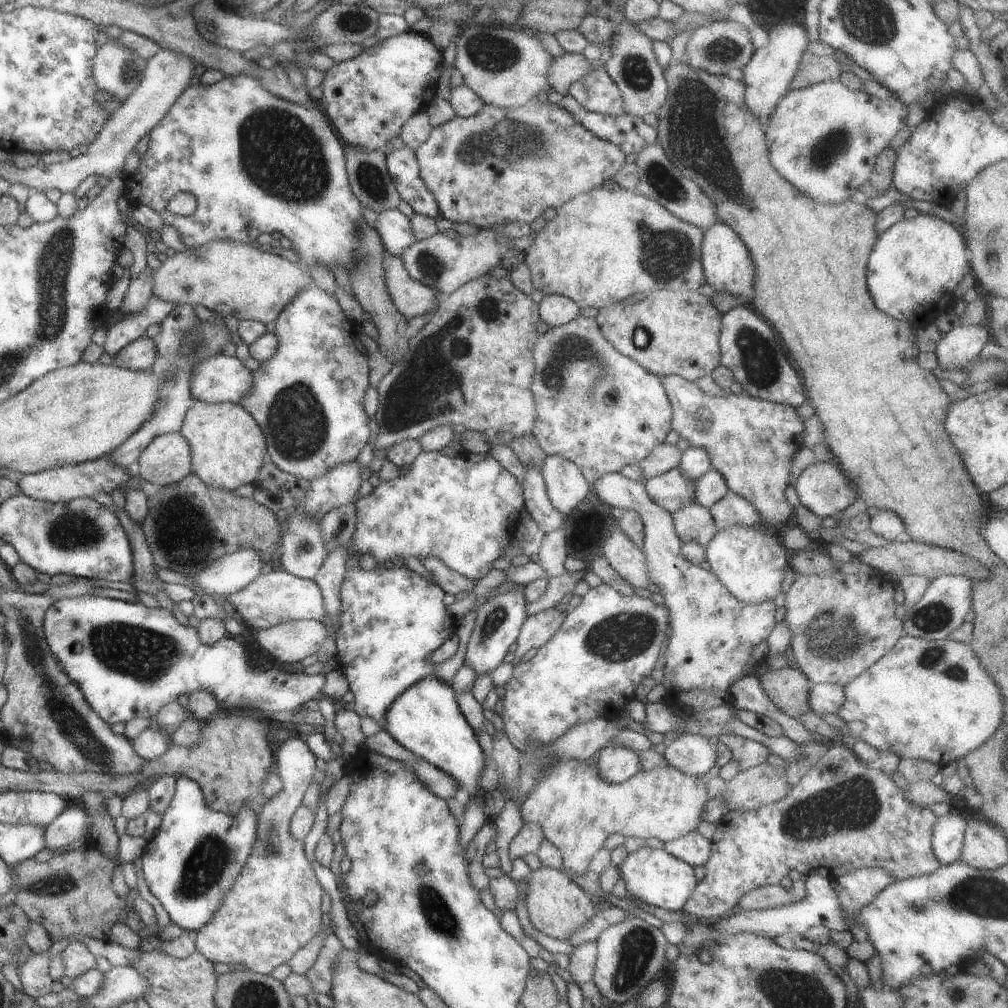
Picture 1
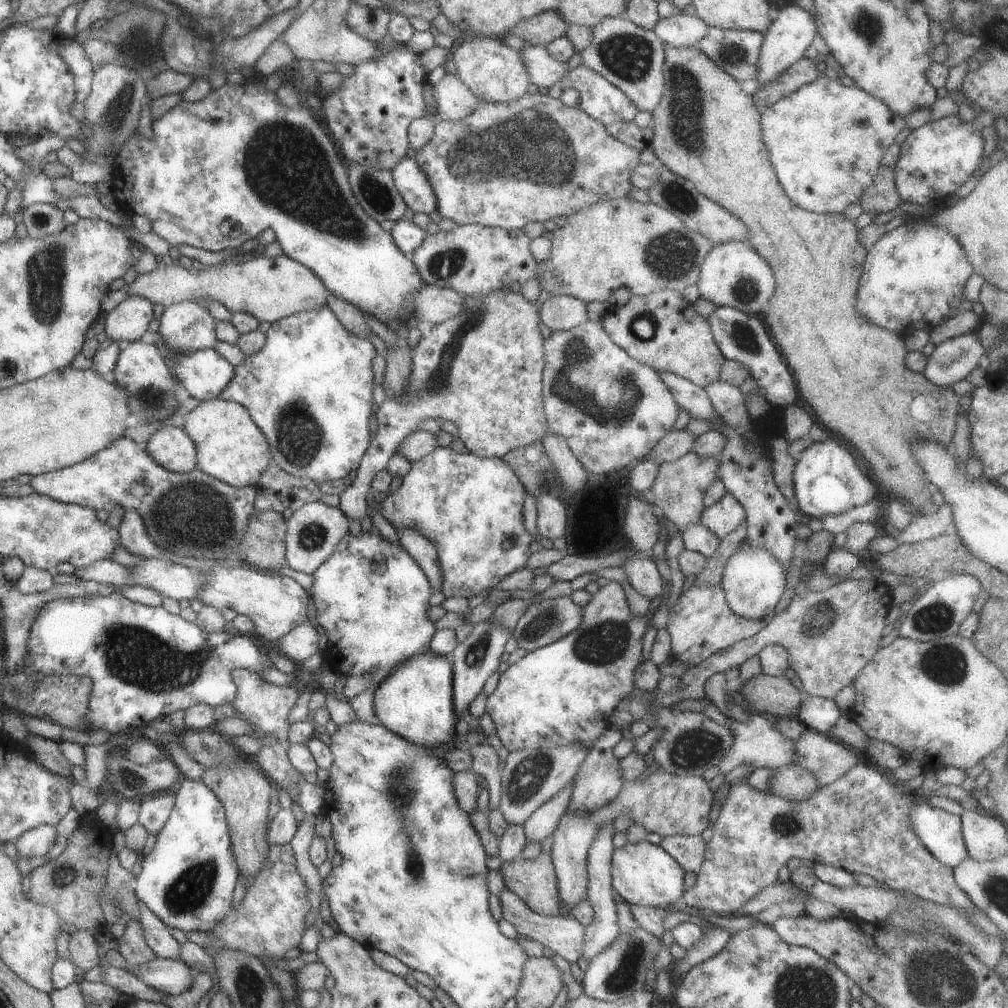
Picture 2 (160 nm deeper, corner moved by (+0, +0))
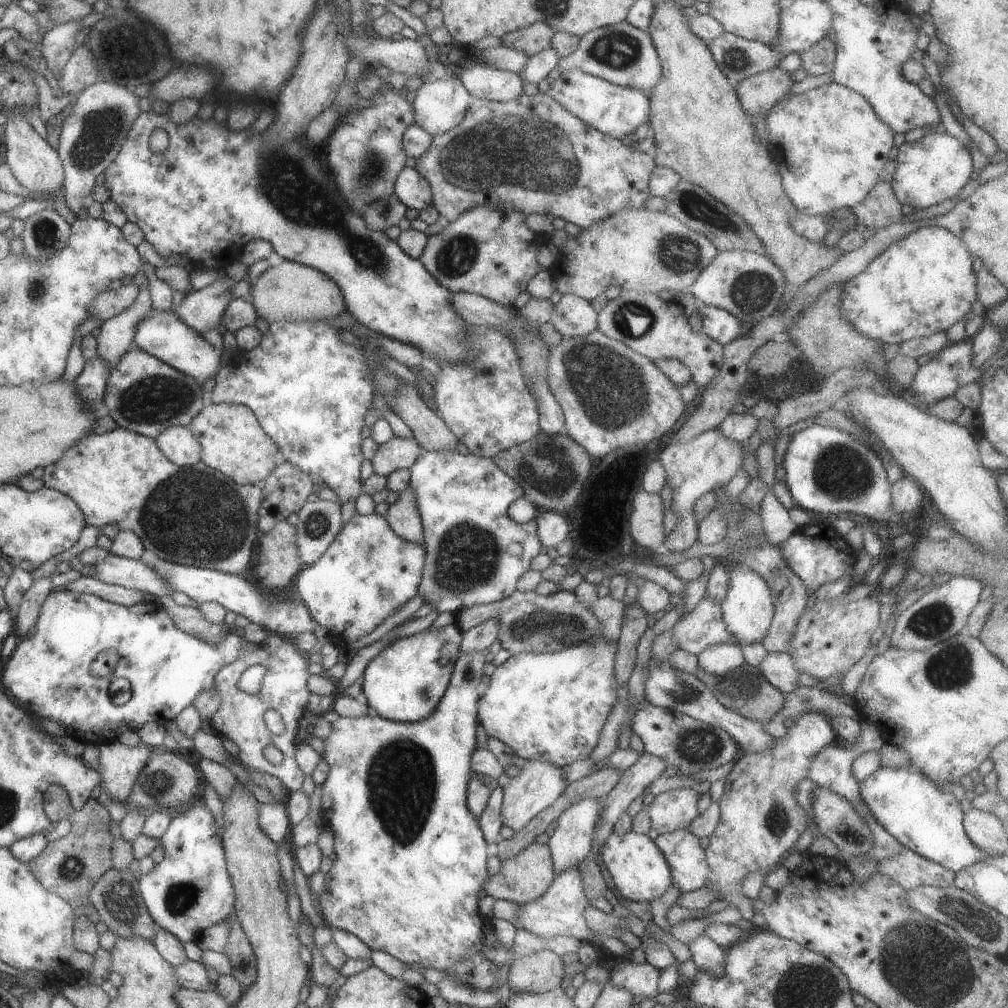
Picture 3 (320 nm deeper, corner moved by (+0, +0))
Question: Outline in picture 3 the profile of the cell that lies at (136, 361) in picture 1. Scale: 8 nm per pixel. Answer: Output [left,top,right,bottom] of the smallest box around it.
[102,348,208,439]

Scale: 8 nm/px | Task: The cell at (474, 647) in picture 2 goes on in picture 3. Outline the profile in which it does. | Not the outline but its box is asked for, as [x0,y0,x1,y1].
[318,652,510,991]

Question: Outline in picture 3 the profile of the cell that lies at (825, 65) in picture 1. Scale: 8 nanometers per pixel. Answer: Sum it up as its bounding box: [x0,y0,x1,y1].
[733,66,793,118]

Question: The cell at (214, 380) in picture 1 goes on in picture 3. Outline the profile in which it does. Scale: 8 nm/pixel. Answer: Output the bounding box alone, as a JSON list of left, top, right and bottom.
[130,307,219,385]

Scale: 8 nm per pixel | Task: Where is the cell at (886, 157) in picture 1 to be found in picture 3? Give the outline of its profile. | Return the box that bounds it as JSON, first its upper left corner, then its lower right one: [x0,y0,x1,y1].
[852,180,903,231]

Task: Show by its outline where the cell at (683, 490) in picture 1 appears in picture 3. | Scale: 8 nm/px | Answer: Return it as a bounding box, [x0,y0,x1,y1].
[657,428,742,551]

